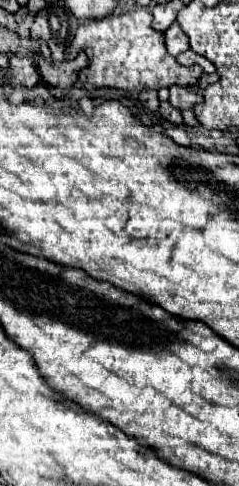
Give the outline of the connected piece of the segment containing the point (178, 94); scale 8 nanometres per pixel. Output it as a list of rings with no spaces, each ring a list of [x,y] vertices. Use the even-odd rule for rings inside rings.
[[[170,87],[170,103],[172,107],[176,107],[178,111],[184,111],[184,109],[192,109],[196,103],[202,103],[202,95],[192,91],[192,89],[186,89],[186,87]]]

